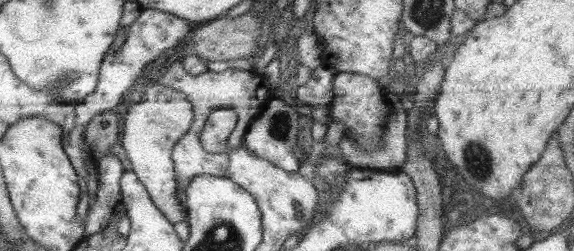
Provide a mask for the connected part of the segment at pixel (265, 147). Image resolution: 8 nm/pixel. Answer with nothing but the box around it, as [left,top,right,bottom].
[243,95,305,172]

